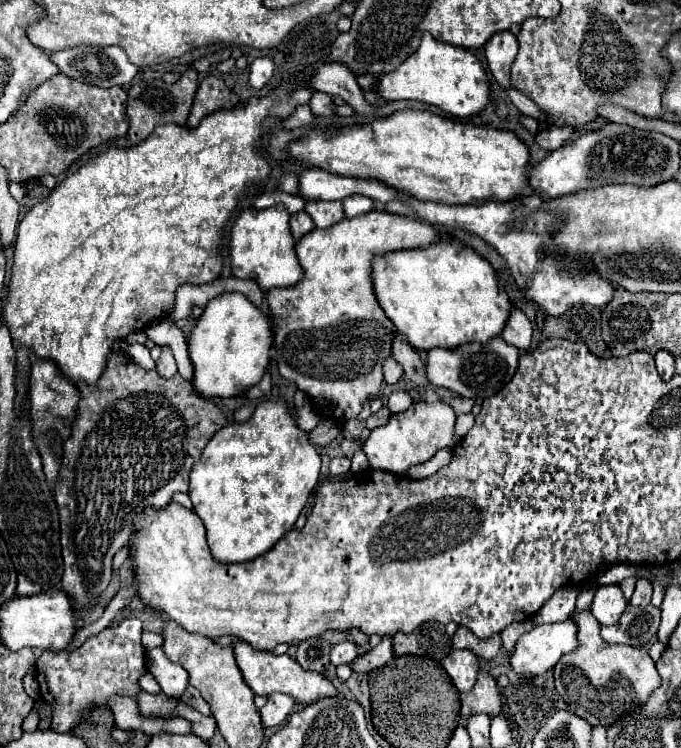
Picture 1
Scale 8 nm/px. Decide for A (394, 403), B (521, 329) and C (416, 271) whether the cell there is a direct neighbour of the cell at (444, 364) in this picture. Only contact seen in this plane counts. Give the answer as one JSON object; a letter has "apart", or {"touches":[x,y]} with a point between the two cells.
{"A":"apart","B":{"touches":[509,345]},"C":{"touches":[462,344]}}

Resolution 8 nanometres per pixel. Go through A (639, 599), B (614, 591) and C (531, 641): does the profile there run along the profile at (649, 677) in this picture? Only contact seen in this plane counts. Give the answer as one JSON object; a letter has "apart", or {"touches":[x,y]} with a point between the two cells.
{"A":"apart","B":{"touches":[595,617]},"C":{"touches":[576,646]}}

